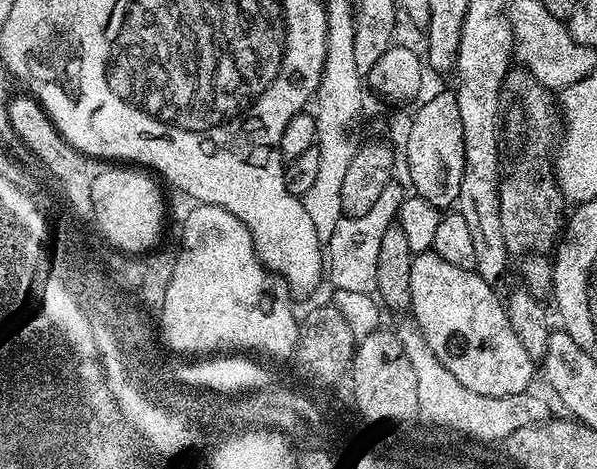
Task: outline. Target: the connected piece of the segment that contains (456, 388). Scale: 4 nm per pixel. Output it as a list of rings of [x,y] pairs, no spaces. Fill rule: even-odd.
[[[414,322],[399,323],[397,330],[406,340],[408,354],[411,355],[415,371],[418,372],[417,405],[424,415],[438,418],[442,422],[458,422],[459,430],[477,436],[478,442],[483,445],[495,445],[500,441],[506,441],[517,429],[542,423],[548,418],[547,403],[539,395],[524,393],[509,397],[489,397],[473,393],[473,389],[465,389],[465,385],[461,385],[461,381],[457,381],[457,377],[453,377],[453,373],[449,373],[441,365],[441,361],[437,361],[437,357],[433,357],[433,351],[429,349],[425,337]]]

